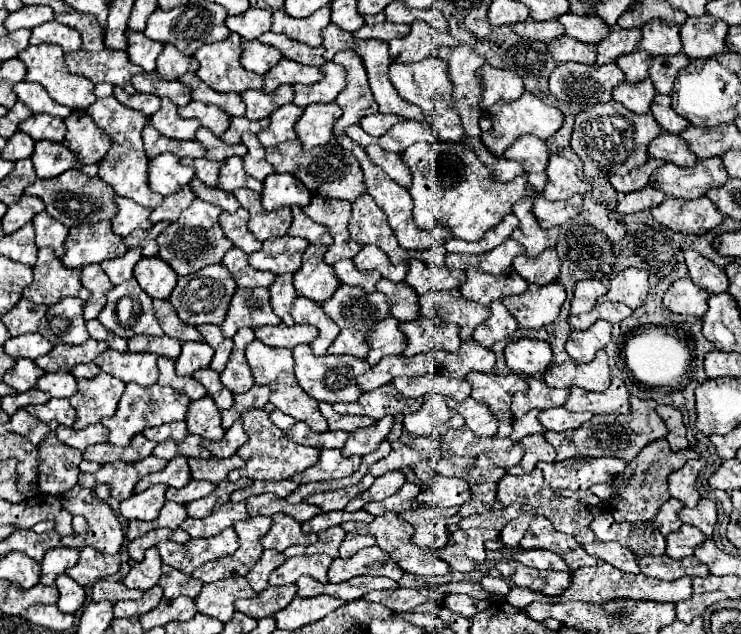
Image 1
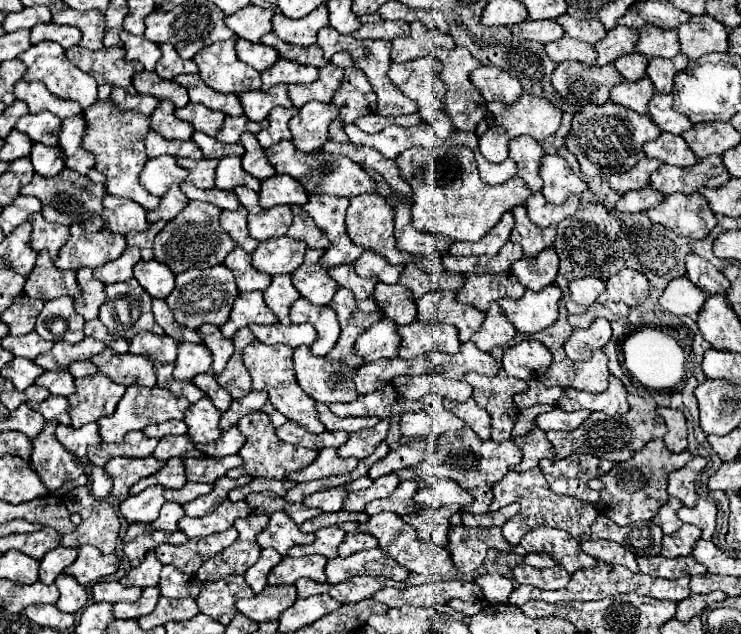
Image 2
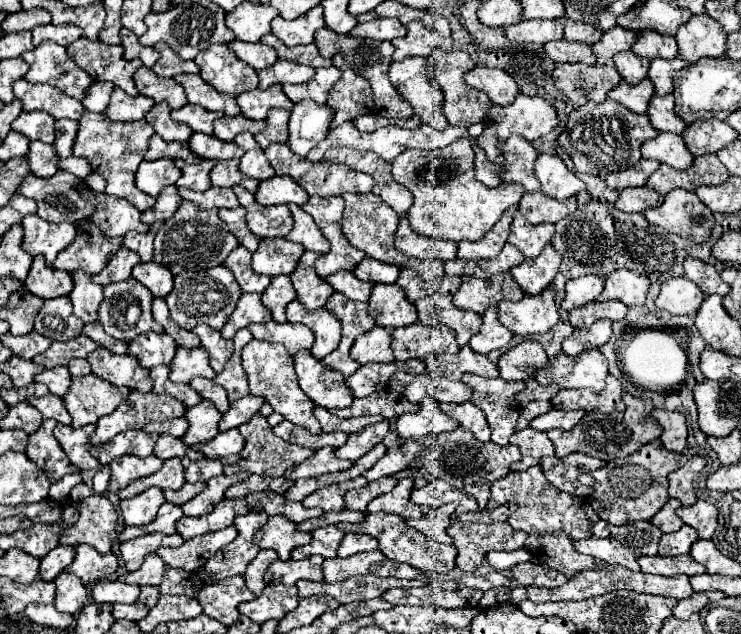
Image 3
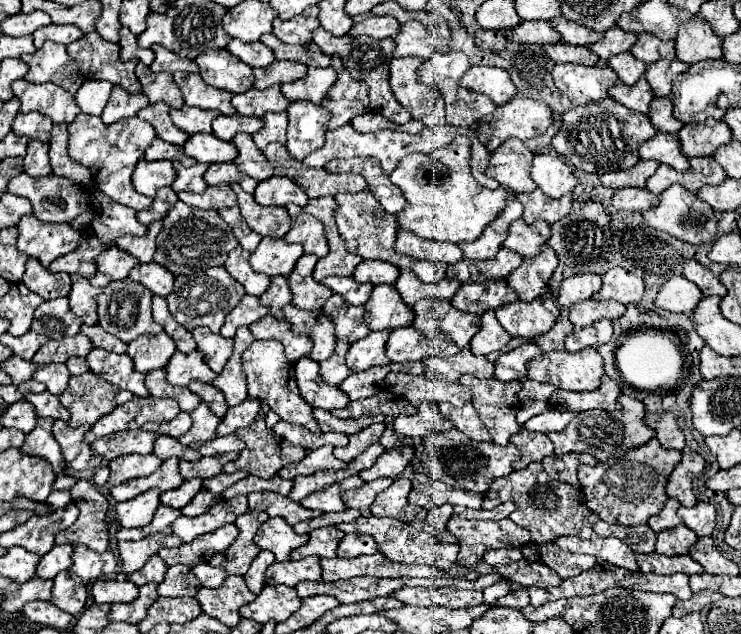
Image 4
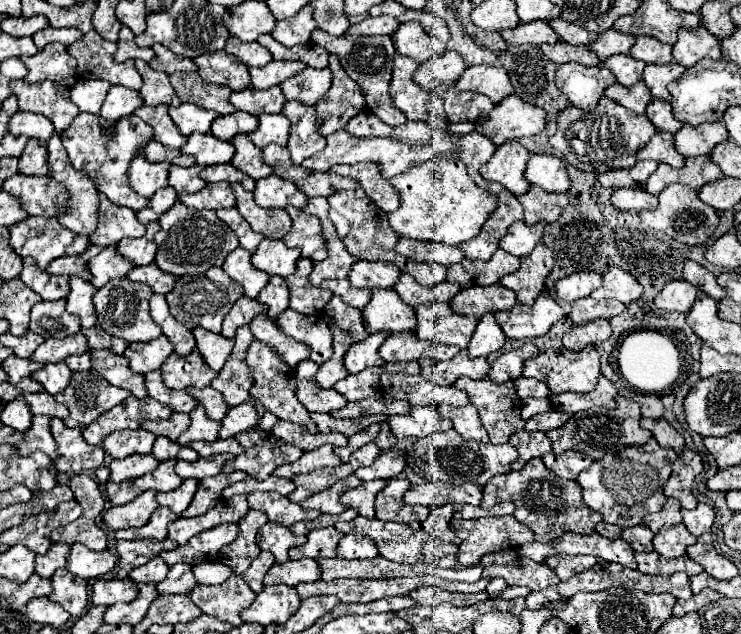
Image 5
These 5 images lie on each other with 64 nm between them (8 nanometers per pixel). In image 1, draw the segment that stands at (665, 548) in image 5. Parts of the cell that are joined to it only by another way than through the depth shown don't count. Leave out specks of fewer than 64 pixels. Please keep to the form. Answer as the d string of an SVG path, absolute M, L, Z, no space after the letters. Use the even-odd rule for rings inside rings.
M680 526L680 530L672 532L666 538L666 542L668 542L666 554L674 560L682 560L686 556L692 556L694 548L700 546L704 540L706 540L704 534L696 526Z

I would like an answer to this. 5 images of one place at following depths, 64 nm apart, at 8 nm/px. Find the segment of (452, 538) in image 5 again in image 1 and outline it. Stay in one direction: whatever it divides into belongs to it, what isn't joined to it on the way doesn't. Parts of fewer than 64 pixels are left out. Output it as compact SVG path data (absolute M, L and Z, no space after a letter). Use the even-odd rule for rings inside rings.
M420 504L418 508L402 512L400 516L414 526L412 542L426 550L434 550L442 548L448 542L446 518L450 518L452 514L456 514L456 508L434 508Z

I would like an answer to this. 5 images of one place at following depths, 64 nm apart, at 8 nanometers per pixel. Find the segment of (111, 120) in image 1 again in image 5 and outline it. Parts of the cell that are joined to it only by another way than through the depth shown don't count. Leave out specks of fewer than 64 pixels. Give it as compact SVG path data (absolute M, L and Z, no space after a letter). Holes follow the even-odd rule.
M78 114L76 120L72 120L72 124L62 132L62 142L64 142L64 148L70 156L72 166L78 170L84 170L92 178L92 182L96 184L98 192L106 194L108 200L112 200L114 204L126 206L126 208L132 208L138 212L138 210L146 208L148 198L136 194L130 188L128 168L130 168L134 154L152 140L152 128L146 122L142 122L138 116L128 116L128 118L120 118L116 122L114 130L118 130L118 134L106 138L98 116Z

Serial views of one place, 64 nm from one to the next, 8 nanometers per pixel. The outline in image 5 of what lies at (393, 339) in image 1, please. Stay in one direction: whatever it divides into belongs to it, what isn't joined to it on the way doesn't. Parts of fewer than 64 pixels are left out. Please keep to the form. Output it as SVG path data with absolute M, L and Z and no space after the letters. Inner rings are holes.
M378 332L378 334L370 334L366 340L356 342L352 348L348 348L346 356L344 356L344 364L348 368L350 374L358 374L368 366L384 366L386 362L380 358L378 348L382 346L382 342L388 338L386 332Z

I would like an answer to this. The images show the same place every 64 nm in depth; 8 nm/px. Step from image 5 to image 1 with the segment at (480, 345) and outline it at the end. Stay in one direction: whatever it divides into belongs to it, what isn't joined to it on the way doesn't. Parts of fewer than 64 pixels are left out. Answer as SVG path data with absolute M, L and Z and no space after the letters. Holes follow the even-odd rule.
M502 300L492 302L490 310L492 310L490 318L488 318L484 324L480 324L480 326L474 330L474 336L472 336L476 342L480 342L480 344L486 346L486 348L490 348L494 342L510 336L510 334L518 328L516 318L504 308Z

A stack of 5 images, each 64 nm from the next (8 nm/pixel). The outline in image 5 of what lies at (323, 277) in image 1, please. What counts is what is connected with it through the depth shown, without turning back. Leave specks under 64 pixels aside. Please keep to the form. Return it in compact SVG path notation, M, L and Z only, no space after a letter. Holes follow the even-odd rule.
M300 258L296 262L296 272L286 278L290 288L290 308L300 314L320 314L326 302L332 298L332 292L310 284L308 276L312 272L312 266L312 260Z

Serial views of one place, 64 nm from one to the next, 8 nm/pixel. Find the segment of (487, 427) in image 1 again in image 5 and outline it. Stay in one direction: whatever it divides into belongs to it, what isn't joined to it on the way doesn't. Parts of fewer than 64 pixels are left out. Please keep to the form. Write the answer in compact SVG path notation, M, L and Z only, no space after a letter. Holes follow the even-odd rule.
M472 404L464 406L464 408L454 408L450 410L448 418L452 420L454 424L454 430L466 438L466 440L476 440L476 442L488 442L488 432L486 428L482 426L480 418L478 418L478 412Z

